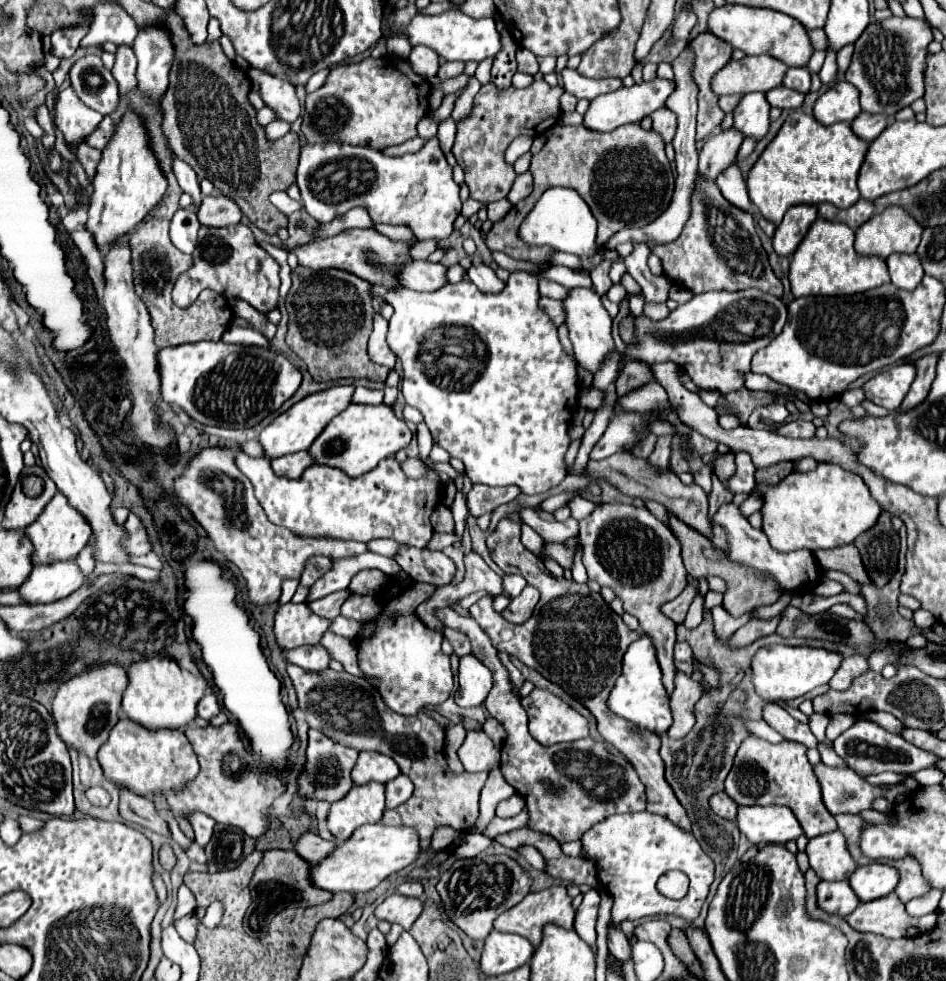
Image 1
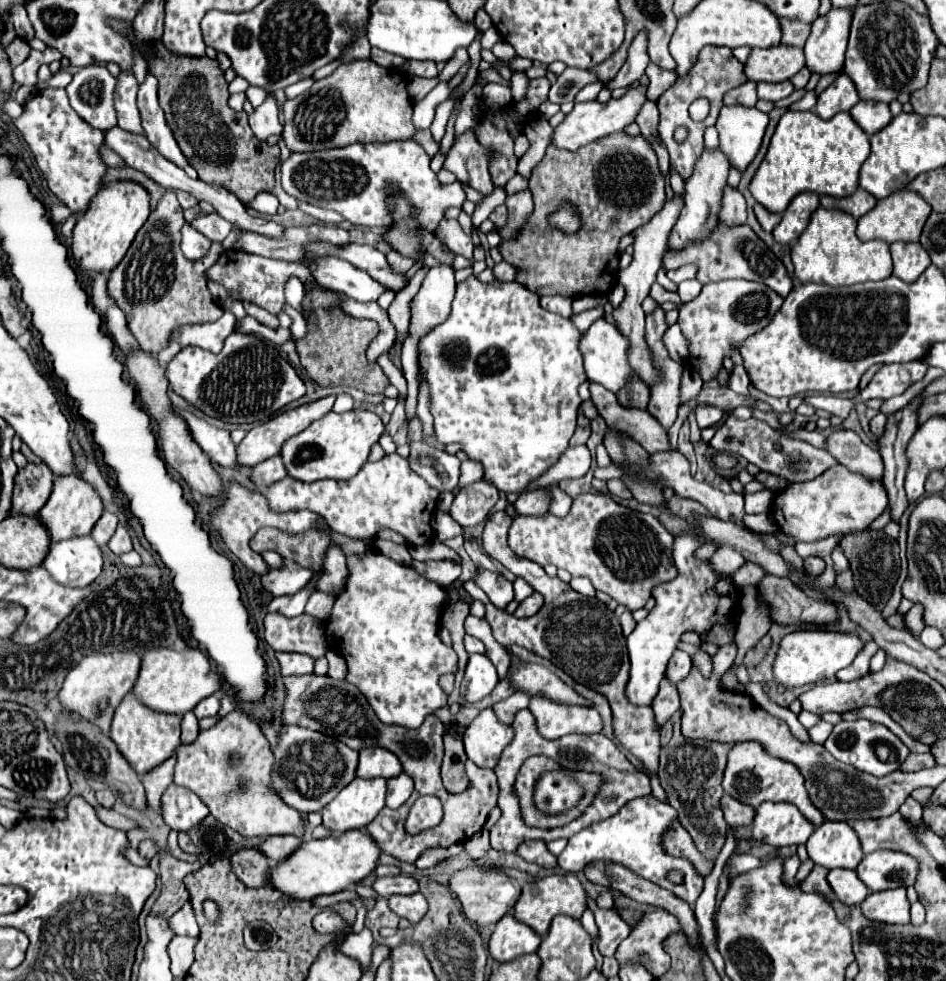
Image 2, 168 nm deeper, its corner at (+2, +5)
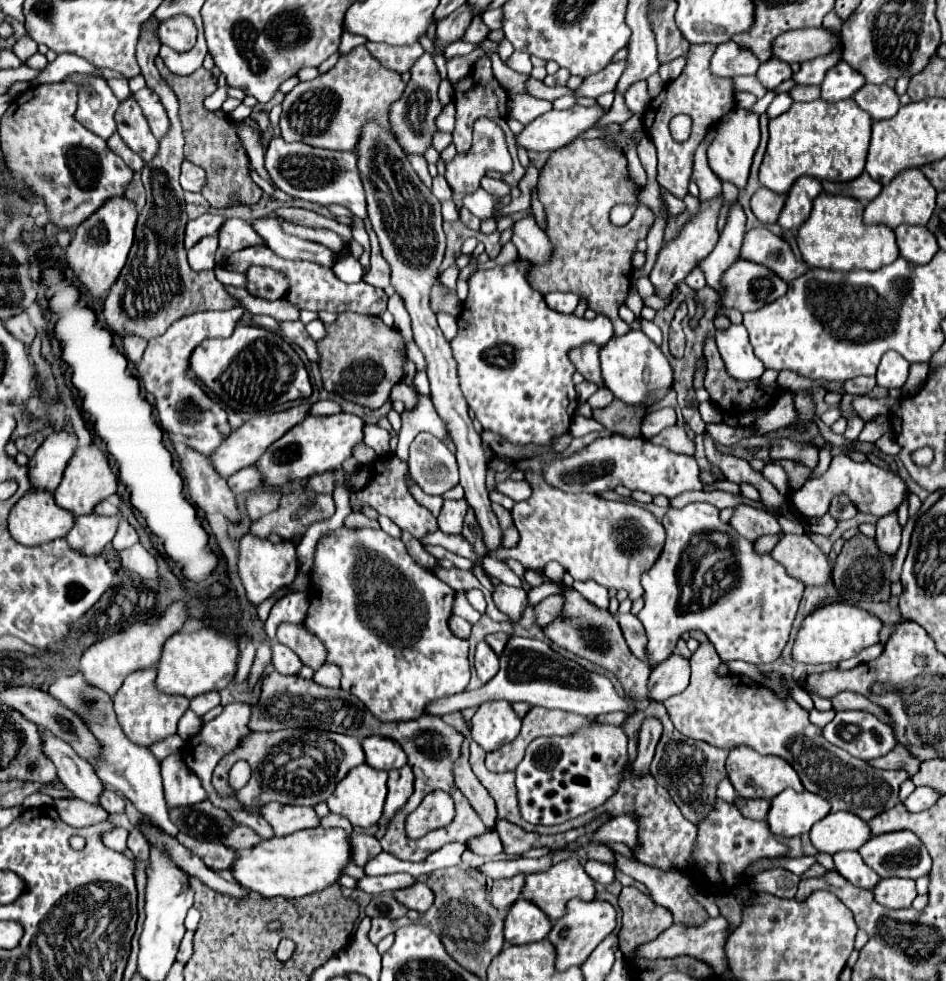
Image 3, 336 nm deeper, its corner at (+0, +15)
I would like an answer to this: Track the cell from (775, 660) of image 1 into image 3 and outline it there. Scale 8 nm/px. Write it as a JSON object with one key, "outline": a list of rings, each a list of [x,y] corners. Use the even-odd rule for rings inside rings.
{"outline":[[[835,603],[835,605],[827,605],[821,607],[813,613],[809,613],[803,623],[801,629],[795,635],[795,643],[793,643],[793,659],[797,663],[803,665],[821,665],[821,663],[839,663],[843,659],[851,659],[855,655],[859,655],[865,647],[879,643],[879,629],[881,629],[881,621],[847,603]]]}

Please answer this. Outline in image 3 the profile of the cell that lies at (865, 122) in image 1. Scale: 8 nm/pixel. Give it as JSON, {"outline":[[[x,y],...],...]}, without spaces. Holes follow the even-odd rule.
{"outline":[[[863,85],[861,91],[853,95],[855,103],[871,115],[873,121],[889,119],[899,111],[899,97],[889,85]]]}

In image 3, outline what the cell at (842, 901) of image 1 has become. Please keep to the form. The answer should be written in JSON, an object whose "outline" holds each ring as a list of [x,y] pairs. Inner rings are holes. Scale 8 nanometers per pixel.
{"outline":[[[843,851],[833,855],[835,861],[835,869],[839,871],[839,875],[843,875],[849,883],[861,887],[861,889],[873,889],[879,883],[879,877],[873,869],[869,869],[861,855],[857,851]]]}

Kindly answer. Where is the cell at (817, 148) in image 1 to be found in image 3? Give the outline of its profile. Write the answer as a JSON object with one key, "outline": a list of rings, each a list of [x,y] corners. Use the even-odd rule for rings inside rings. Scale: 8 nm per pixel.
{"outline":[[[815,99],[809,103],[793,103],[789,111],[769,119],[769,145],[759,169],[759,181],[763,187],[781,195],[787,195],[793,183],[803,175],[821,181],[837,181],[837,183],[853,181],[865,169],[869,141],[871,141],[871,117],[869,113],[859,109],[859,105],[853,99],[845,99],[837,103],[827,103],[823,99]]]}

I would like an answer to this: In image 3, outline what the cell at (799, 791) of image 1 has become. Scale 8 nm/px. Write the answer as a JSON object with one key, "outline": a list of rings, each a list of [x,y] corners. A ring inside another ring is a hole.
{"outline":[[[741,745],[741,749],[733,749],[727,757],[727,777],[731,781],[731,785],[735,787],[739,797],[747,797],[747,799],[755,799],[755,797],[763,797],[763,799],[773,799],[775,795],[779,795],[785,789],[795,789],[795,791],[803,791],[801,779],[797,777],[795,769],[781,757],[761,757],[761,753],[757,753],[755,749],[745,749],[745,745]]]}

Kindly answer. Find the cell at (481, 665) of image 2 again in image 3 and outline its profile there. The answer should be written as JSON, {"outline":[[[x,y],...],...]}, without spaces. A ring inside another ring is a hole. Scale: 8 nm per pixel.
{"outline":[[[481,641],[477,645],[477,651],[475,651],[475,671],[477,671],[477,677],[481,679],[481,683],[487,683],[499,671],[499,659],[493,653],[493,649],[489,649],[489,645],[485,641]]]}

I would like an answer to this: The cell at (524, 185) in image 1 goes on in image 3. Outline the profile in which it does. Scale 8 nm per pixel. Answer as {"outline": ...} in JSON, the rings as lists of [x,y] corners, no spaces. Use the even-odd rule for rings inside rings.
{"outline":[[[523,217],[513,225],[513,245],[519,251],[519,257],[529,263],[543,263],[551,257],[551,243],[543,229],[537,225],[535,217]]]}

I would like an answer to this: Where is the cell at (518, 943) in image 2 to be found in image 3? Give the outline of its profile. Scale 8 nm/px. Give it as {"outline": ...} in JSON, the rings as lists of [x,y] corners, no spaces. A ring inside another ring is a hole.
{"outline":[[[519,897],[505,917],[505,943],[525,945],[541,941],[551,929],[549,917],[531,901]]]}

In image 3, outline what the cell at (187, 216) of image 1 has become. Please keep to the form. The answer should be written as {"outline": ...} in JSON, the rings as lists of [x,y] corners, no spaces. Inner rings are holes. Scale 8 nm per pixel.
{"outline":[[[217,235],[203,237],[201,241],[197,241],[197,245],[193,245],[193,249],[189,249],[189,265],[195,271],[213,269],[215,267],[215,263],[213,263],[215,249],[217,249]]]}

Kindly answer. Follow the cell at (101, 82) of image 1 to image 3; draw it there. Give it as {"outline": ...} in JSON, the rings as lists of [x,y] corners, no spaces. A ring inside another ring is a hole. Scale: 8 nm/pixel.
{"outline":[[[73,73],[69,79],[79,85],[79,105],[75,113],[77,121],[101,139],[109,139],[117,131],[113,115],[119,99],[101,75]]]}

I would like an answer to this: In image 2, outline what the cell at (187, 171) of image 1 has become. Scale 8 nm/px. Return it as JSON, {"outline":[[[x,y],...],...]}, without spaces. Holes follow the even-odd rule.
{"outline":[[[147,75],[145,83],[139,87],[137,93],[137,105],[141,111],[141,121],[145,129],[145,137],[149,143],[169,161],[173,161],[177,167],[187,167],[187,159],[181,153],[169,125],[165,123],[163,109],[157,101],[157,79],[153,75]]]}

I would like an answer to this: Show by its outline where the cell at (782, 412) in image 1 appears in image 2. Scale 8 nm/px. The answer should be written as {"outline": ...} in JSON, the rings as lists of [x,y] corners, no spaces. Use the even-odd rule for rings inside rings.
{"outline":[[[735,365],[731,375],[729,375],[729,381],[727,381],[727,387],[735,393],[741,393],[741,395],[747,395],[747,375],[743,371],[741,365]]]}

